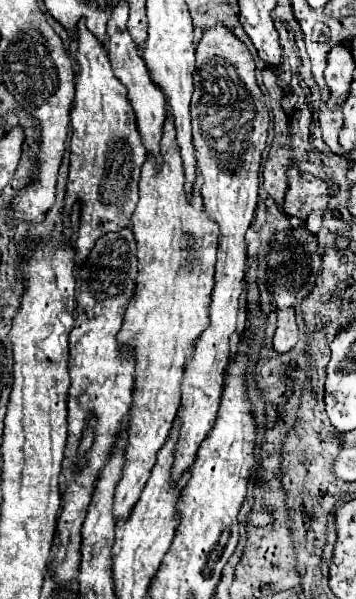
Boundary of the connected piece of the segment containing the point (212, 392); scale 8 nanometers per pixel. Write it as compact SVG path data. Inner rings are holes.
M222 23L204 31L196 47L196 73L192 97L192 133L196 145L196 159L202 175L204 205L220 225L216 285L210 303L210 325L198 337L198 345L186 377L182 381L182 405L174 427L180 429L176 461L172 479L180 479L192 465L200 443L214 427L222 397L224 371L230 361L230 337L236 331L238 301L242 293L242 279L246 269L246 231L252 223L258 203L258 183L262 151L268 137L268 107L262 103L262 91L256 83L256 65L248 47Z

